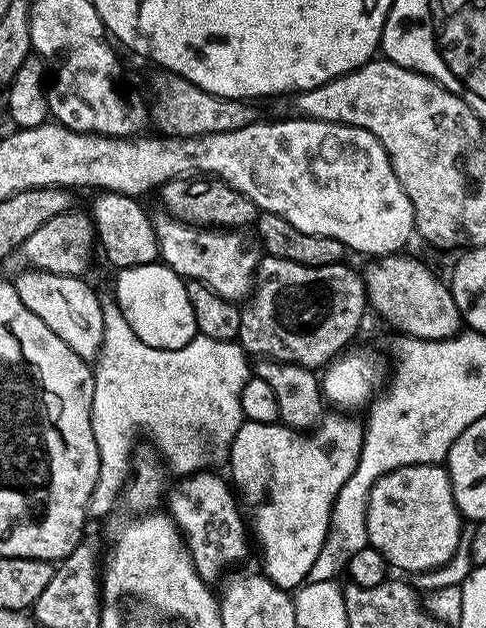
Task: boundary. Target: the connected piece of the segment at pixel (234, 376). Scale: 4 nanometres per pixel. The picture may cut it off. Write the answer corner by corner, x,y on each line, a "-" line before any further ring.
104,304
103,342
93,365
95,386
91,408
93,439
97,439
101,471
97,473
97,487
93,487
93,495
89,497
88,514
92,518
103,517
114,507
115,501
117,505
133,472
131,444
134,443
139,429
147,429
150,425
151,437
159,448
158,456
166,462
169,469
171,464
172,474
175,472
175,475
190,475
211,466
226,466
231,456
233,439
245,420
241,411
241,391
253,376
252,366
247,366
247,361
249,362
248,354
244,353
238,340
222,341
197,335
192,341
185,343
185,347
149,347
149,343
141,343
141,339
133,335
133,327
125,323
125,315
121,315
118,305

